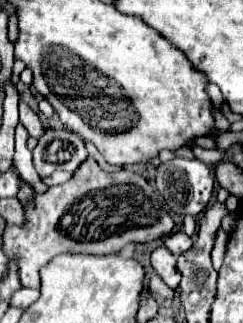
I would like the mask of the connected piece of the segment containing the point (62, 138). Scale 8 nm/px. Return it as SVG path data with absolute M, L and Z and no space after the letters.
M47 130L33 150L33 166L41 178L55 170L73 172L87 158L83 138L67 130Z

